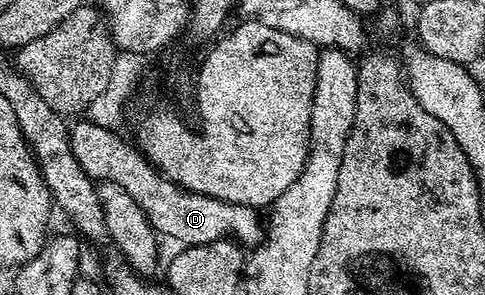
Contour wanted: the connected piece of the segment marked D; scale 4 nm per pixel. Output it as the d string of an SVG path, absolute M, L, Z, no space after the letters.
M79 119L69 129L68 139L75 159L93 180L118 184L145 212L151 226L161 237L172 238L182 246L201 246L220 239L232 239L244 248L255 248L266 237L262 218L251 206L214 200L213 197L191 193L163 177L154 165L133 144L120 138L117 131Z

